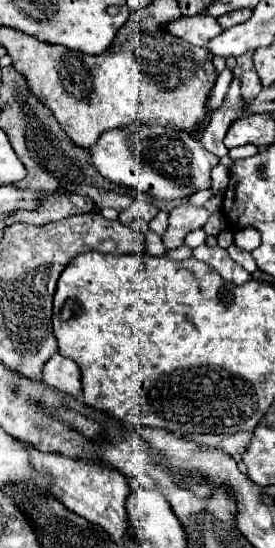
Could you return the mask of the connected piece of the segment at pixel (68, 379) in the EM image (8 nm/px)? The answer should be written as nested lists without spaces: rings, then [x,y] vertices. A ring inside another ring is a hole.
[[[55,354],[43,368],[43,382],[47,382],[51,388],[57,388],[61,392],[67,392],[71,396],[81,394],[81,372],[79,366],[61,356]]]

